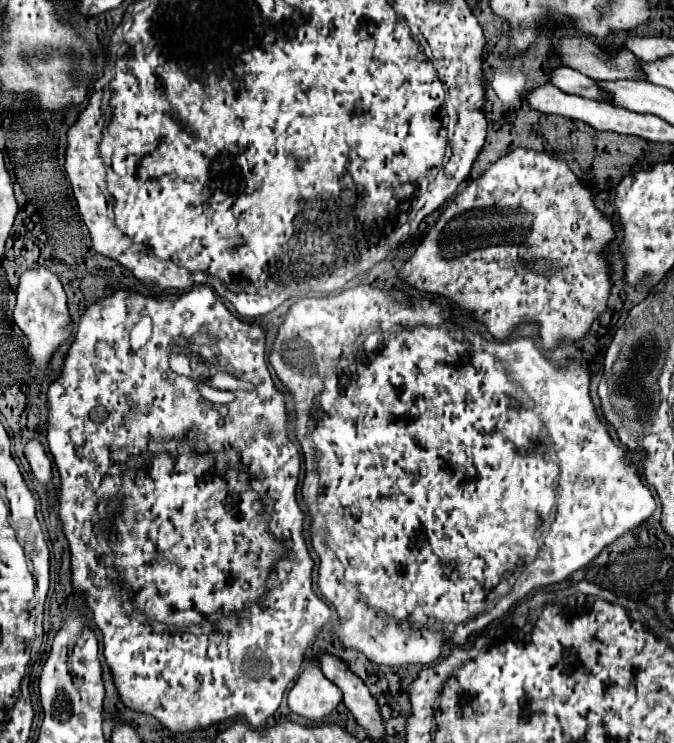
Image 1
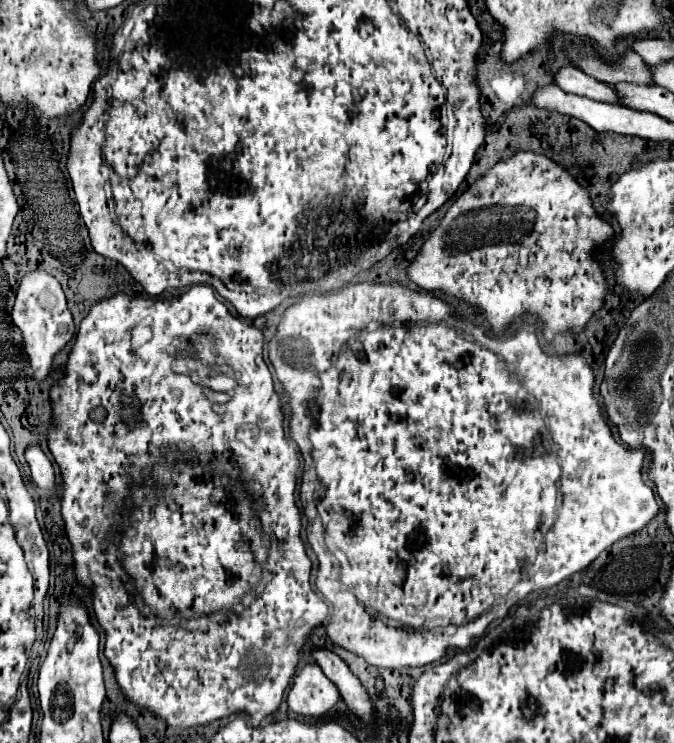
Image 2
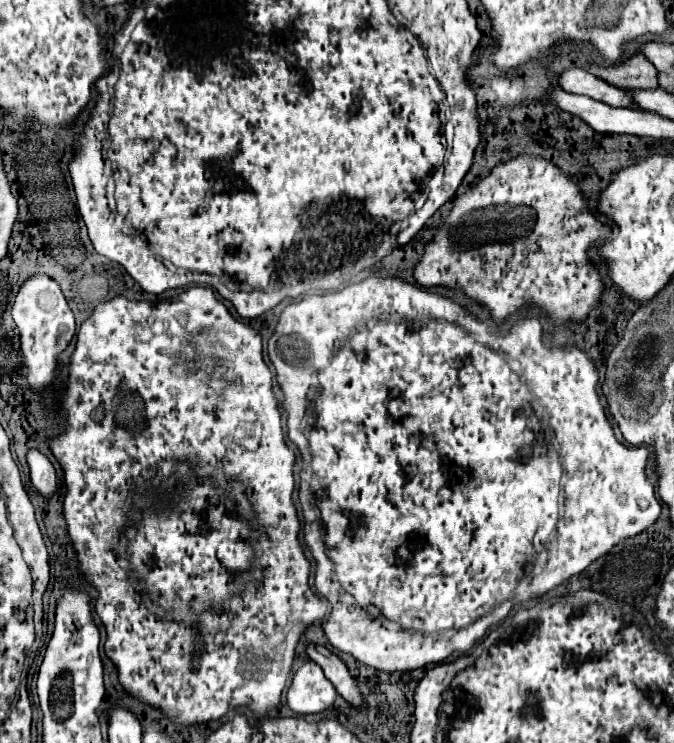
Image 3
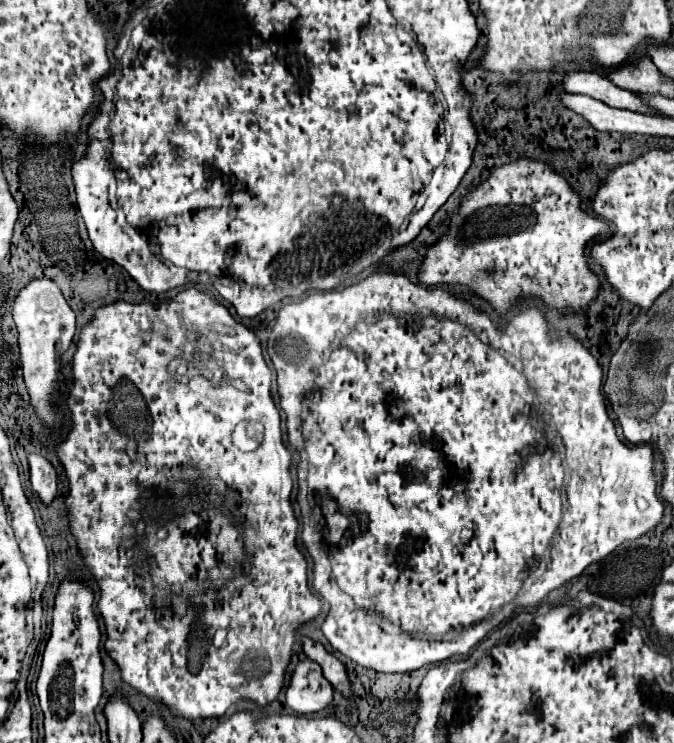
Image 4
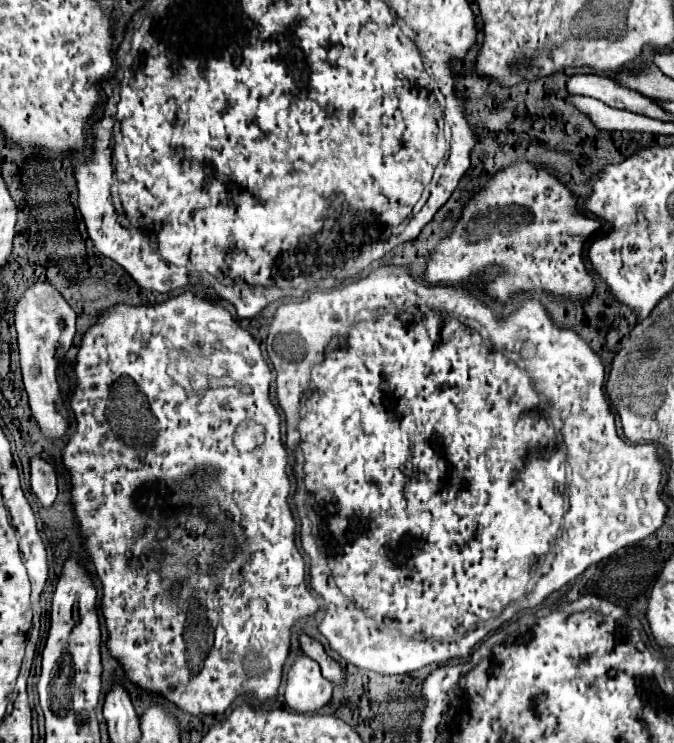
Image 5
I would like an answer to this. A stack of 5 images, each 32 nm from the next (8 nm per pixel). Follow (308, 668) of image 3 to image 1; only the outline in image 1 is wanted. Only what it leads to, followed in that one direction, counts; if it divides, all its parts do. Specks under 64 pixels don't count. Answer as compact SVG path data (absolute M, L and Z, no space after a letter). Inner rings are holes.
M306 668L288 692L288 706L308 720L322 720L342 702L342 692L322 676L320 668Z

